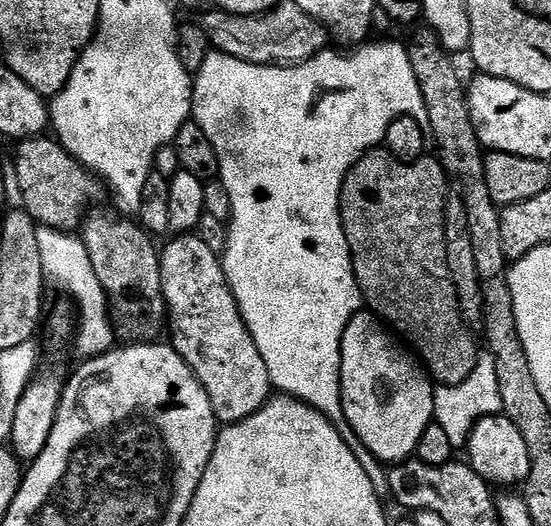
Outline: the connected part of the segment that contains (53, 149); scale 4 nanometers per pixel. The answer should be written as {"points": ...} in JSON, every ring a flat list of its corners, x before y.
{"points":[[52,137,21,139,16,147,16,183,24,198,23,210,40,227,72,233,83,224,90,210,88,202,106,195,106,187,87,167,82,166,63,145]]}

